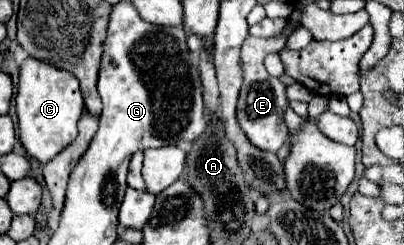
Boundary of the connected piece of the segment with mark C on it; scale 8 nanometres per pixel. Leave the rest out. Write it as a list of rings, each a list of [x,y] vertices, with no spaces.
[[[27,57],[23,61],[17,89],[17,117],[21,143],[31,157],[47,163],[53,159],[53,155],[57,155],[57,151],[63,151],[77,137],[77,121],[83,113],[83,107],[85,105],[77,77],[35,57]]]

